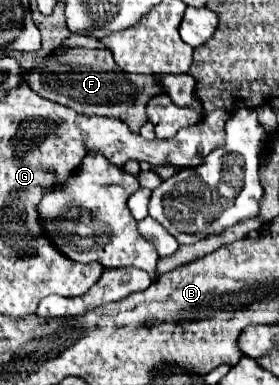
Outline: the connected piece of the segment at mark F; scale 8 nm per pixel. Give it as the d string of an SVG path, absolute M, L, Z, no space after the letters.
M64 48L60 52L54 52L44 60L44 66L32 68L24 74L24 82L42 98L50 102L58 102L60 84L64 82L64 104L78 114L104 114L104 116L116 116L124 120L134 132L140 130L140 126L146 122L146 104L152 96L162 94L162 88L156 82L156 76L140 76L140 74L126 74L120 70L120 66L114 62L114 56L108 48Z

